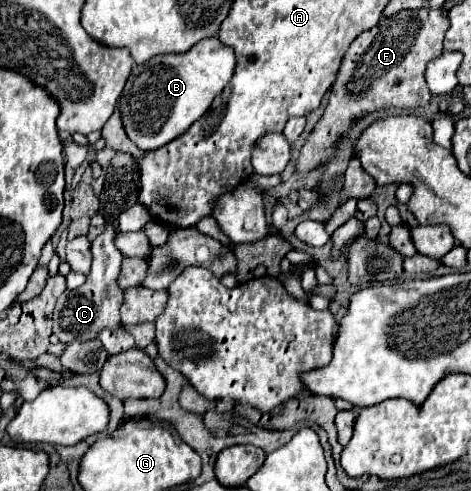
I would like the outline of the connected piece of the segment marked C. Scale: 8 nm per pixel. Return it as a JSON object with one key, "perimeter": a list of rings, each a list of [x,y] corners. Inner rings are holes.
{"perimeter":[[[107,225],[107,231],[101,233],[93,243],[91,243],[91,253],[93,253],[93,267],[87,275],[87,281],[73,289],[65,291],[55,305],[53,313],[53,333],[59,337],[63,343],[71,341],[89,341],[95,339],[103,329],[121,329],[119,321],[119,307],[123,303],[123,291],[119,289],[119,269],[123,255],[117,251],[115,243],[115,225]]]}

